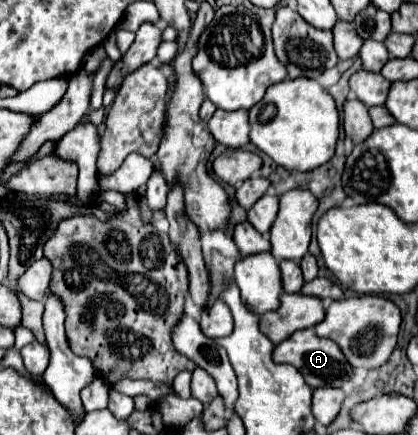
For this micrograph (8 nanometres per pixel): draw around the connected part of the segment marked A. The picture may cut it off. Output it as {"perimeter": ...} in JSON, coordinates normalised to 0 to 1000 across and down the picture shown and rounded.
{"perimeter":[[[751,756],[708,761],[694,779],[675,784],[670,793],[660,793],[651,821],[656,821],[660,834],[694,834],[694,839],[703,839],[727,862],[732,880],[746,894],[761,894],[761,890],[818,890],[818,880],[828,871],[837,871],[837,862],[847,853],[833,839],[828,821],[818,821],[818,807],[809,802],[809,793],[799,784],[789,784],[789,779],[756,775]]]}

